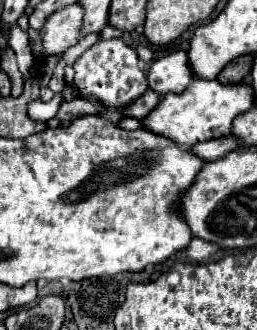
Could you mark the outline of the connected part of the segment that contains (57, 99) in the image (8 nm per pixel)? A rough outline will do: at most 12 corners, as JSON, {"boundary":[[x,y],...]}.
{"boundary":[[61,94],[49,102],[33,100],[27,104],[27,116],[35,122],[55,118],[63,102]]}

